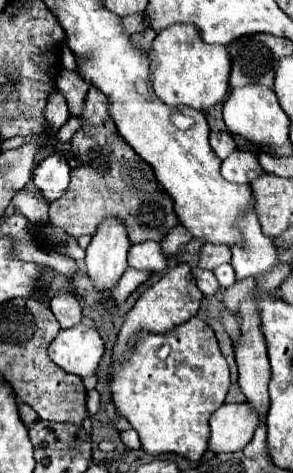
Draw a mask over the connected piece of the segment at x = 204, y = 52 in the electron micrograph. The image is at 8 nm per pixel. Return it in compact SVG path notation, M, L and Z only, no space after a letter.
M174 24L162 30L150 48L150 76L156 96L168 106L190 106L194 110L208 110L224 100L228 92L230 58L226 46L206 44L194 26Z

